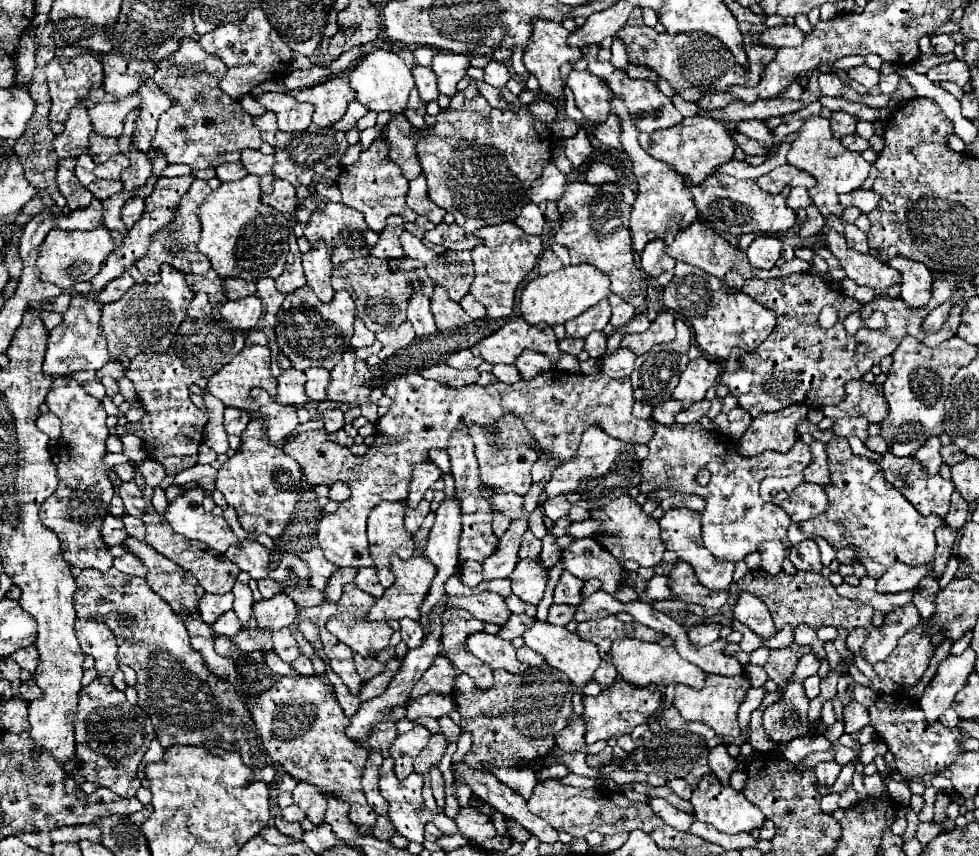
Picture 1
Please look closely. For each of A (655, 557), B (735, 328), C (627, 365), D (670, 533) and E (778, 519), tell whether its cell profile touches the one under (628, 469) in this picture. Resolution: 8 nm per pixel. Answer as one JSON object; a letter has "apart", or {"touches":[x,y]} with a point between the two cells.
{"A":{"touches":[609,503]},"B":"apart","C":"apart","D":"apart","E":{"touches":[640,474]}}

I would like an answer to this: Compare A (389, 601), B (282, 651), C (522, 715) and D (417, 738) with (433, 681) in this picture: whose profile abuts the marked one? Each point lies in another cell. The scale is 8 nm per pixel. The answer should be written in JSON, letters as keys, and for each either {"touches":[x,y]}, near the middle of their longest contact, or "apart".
{"A":"apart","B":"apart","C":{"touches":[454,684]},"D":"apart"}

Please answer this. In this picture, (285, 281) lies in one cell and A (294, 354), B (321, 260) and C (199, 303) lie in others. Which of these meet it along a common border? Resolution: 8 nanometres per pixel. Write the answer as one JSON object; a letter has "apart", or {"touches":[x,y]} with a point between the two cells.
{"A":{"touches":[295,289]},"B":{"touches":[302,269]},"C":"apart"}

